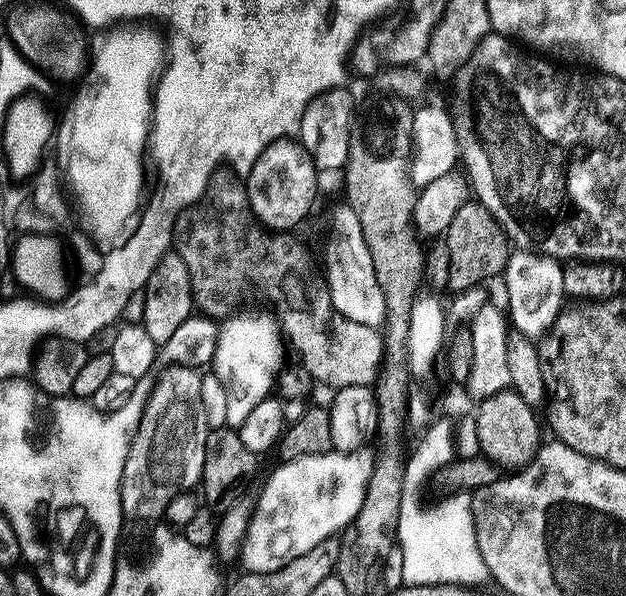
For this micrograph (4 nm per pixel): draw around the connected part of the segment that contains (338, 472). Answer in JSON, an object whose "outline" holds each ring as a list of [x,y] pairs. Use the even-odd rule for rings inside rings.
{"outline":[[[370,449],[313,455],[279,462],[264,491],[257,496],[257,507],[247,529],[247,552],[258,547],[258,539],[270,539],[279,531],[294,546],[294,555],[316,549],[325,539],[335,538],[353,524],[364,505],[366,487],[373,476],[376,456]]]}

